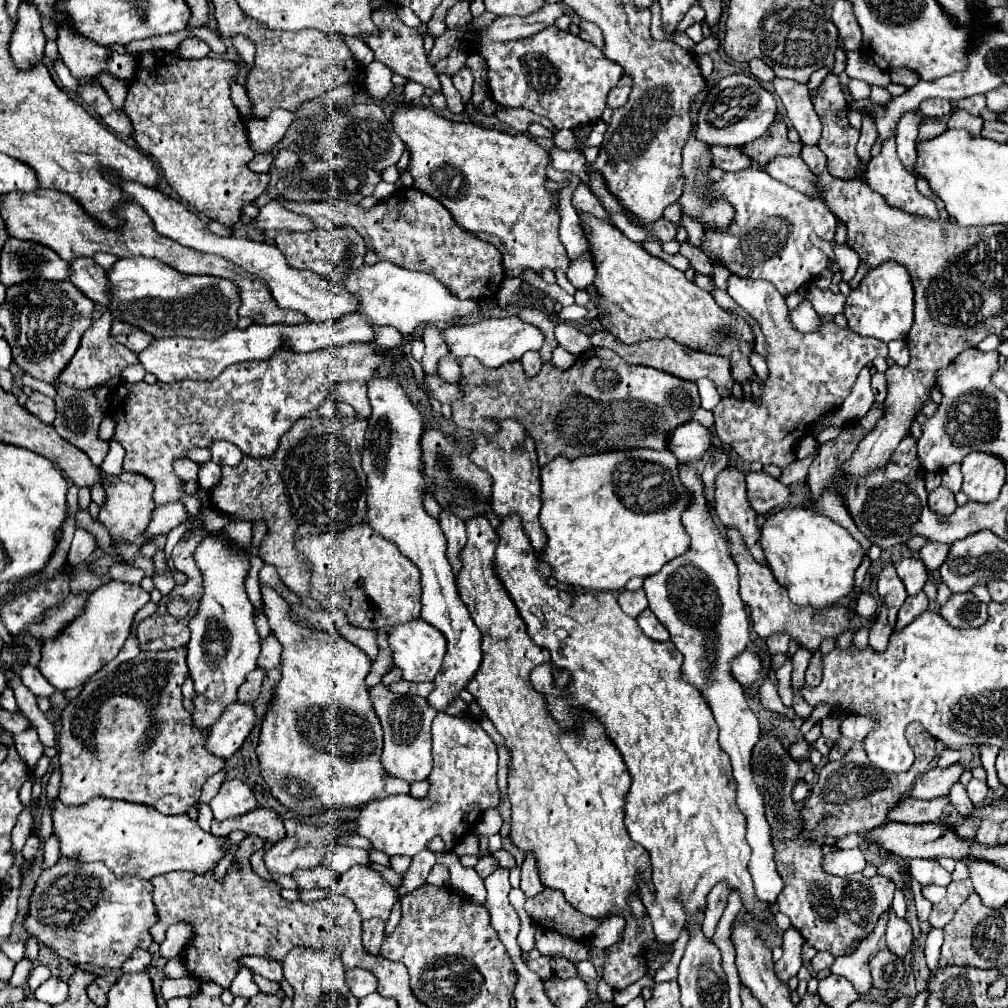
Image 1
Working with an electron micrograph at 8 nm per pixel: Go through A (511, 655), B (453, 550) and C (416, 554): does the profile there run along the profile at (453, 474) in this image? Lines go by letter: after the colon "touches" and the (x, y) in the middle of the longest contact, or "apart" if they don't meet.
A: touches (475, 517)
B: touches (453, 513)
C: touches (421, 462)

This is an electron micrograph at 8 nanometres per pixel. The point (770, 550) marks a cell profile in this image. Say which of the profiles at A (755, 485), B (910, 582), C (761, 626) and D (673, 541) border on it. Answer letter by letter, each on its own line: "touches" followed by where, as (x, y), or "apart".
A: touches (776, 508)
B: apart
C: touches (790, 598)
D: apart

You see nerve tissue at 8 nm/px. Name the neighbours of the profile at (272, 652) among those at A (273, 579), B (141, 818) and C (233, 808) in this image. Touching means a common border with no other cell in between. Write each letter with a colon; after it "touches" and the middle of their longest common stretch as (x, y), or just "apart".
A: apart
B: apart
C: apart

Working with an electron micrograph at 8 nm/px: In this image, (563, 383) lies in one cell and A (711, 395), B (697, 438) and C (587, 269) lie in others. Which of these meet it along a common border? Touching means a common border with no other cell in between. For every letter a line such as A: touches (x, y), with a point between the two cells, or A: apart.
A: touches (698, 393)
B: touches (672, 430)
C: apart

